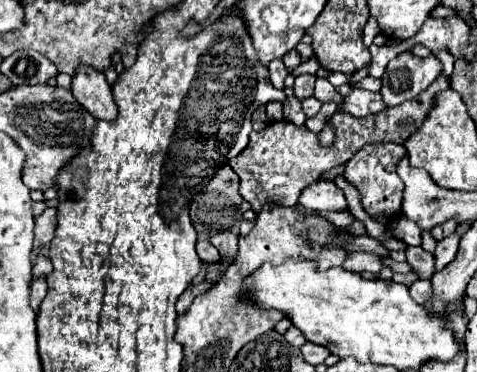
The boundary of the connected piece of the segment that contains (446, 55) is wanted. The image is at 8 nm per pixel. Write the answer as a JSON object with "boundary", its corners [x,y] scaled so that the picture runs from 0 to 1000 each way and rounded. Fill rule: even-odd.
{"boundary":[[[920,132],[920,137],[912,142],[912,153],[925,164],[925,175],[929,175],[929,196],[933,196],[943,215],[952,188],[954,153],[950,153],[937,132]]]}

